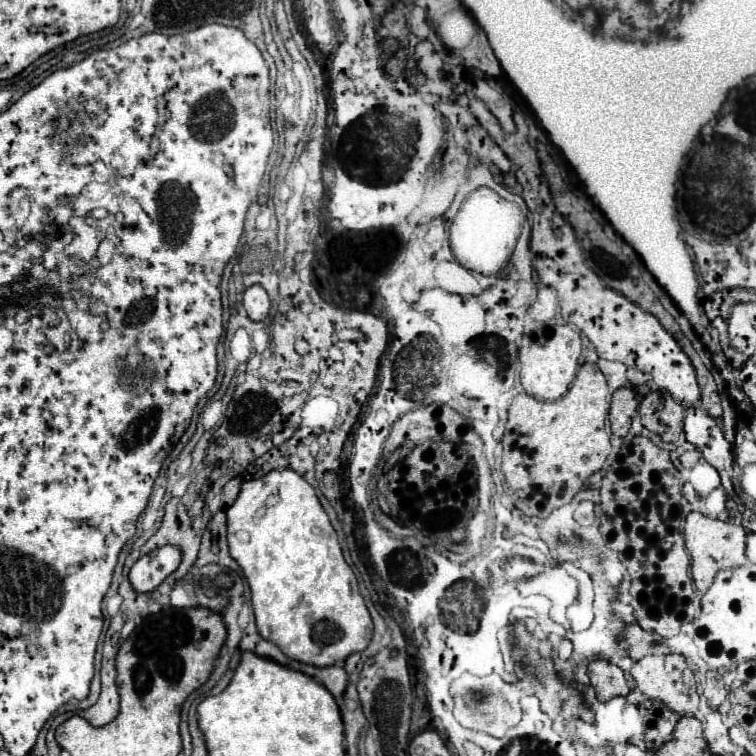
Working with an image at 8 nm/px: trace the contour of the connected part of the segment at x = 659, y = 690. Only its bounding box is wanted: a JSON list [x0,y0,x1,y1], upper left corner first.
[631,655,699,715]

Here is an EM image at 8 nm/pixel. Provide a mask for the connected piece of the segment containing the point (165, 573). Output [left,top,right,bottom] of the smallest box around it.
[129,545,181,593]

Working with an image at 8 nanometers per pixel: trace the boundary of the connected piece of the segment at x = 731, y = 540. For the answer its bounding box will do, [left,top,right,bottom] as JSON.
[685,513,745,591]

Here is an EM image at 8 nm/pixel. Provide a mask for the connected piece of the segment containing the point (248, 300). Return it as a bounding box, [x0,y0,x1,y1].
[243,285,269,321]

